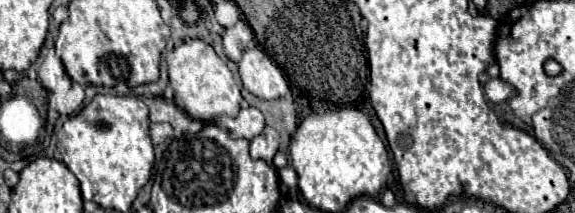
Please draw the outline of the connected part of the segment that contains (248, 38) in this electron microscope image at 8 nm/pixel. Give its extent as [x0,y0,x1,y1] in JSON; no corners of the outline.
[223,20,255,62]

